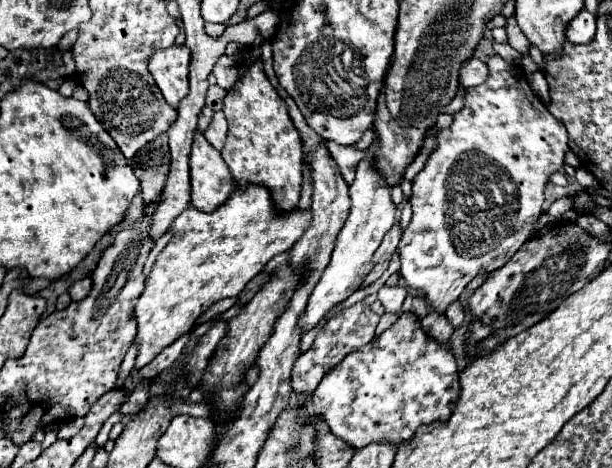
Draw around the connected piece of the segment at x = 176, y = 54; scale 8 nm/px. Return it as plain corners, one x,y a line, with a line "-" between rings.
171,46
169,50
157,50
149,60
149,72
167,104
177,110
179,102
189,94
189,48

